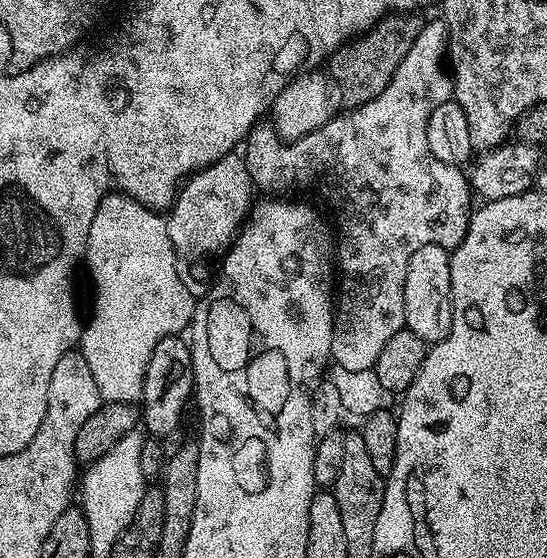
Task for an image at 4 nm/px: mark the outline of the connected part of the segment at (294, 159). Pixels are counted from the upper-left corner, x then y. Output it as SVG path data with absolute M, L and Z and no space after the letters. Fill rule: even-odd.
M426 20L423 21L420 28L420 36L416 36L416 44L412 44L412 48L408 48L408 56L404 56L404 60L400 60L400 68L396 68L396 76L392 76L392 80L388 80L388 88L384 88L384 92L380 92L380 96L368 100L368 104L355 106L342 112L346 114L339 113L320 128L313 130L308 136L295 142L283 142L278 137L273 125L259 124L251 130L244 143L246 167L250 173L250 179L254 181L255 187L259 191L271 190L269 192L271 195L278 196L283 193L281 190L311 190L316 197L322 198L323 204L334 213L335 223L333 222L333 225L336 230L336 225L338 225L339 230L339 234L338 230L336 234L336 274L340 279L340 289L336 294L330 356L334 366L348 368L348 372L373 370L381 350L384 349L384 344L388 344L388 340L392 340L392 336L396 336L396 332L404 329L406 324L404 320L404 272L408 272L408 259L412 257L412 252L416 252L416 248L424 248L424 244L436 244L451 251L460 244L460 240L464 240L466 235L472 213L472 205L470 206L472 191L467 175L459 167L444 164L444 160L436 160L436 156L432 156L432 148L428 148L428 120L432 116L432 112L436 112L436 108L440 108L440 104L451 101L451 98L452 74L448 69L446 23L441 20L435 20L435 22Z

